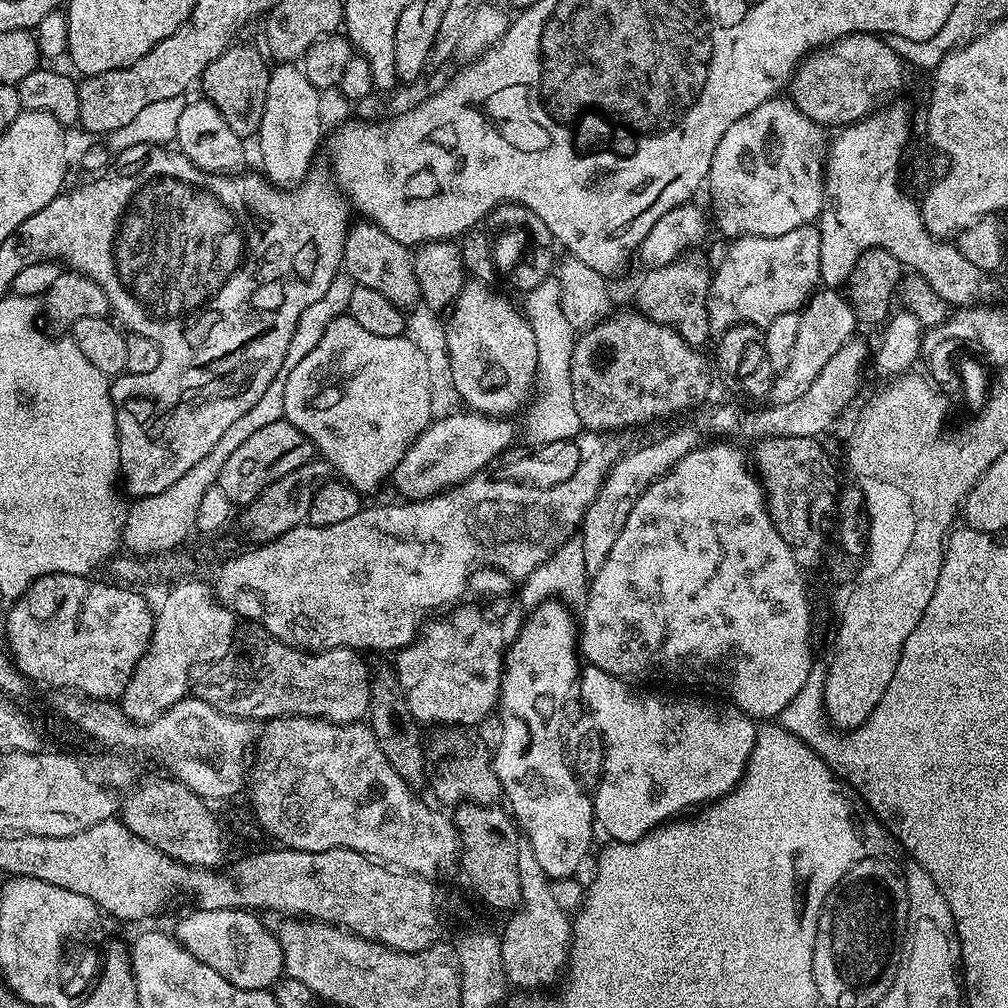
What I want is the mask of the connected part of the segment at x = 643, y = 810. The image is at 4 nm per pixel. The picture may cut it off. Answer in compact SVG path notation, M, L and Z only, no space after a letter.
M591 666L585 667L578 677L578 692L584 695L584 704L589 708L590 719L600 730L606 745L604 758L604 772L600 775L600 783L594 789L595 823L613 841L625 844L642 838L647 832L653 832L665 822L671 822L701 806L707 805L714 800L720 800L728 792L733 792L736 783L743 778L746 766L750 762L750 754L756 745L756 733L758 731L757 721L747 716L742 709L737 708L731 702L715 704L712 700L699 700L696 696L659 696L656 692L635 692L631 683L625 682L618 676L606 674L606 670L598 670Z

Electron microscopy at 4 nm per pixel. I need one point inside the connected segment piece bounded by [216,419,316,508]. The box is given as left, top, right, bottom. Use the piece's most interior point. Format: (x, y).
(278, 448)

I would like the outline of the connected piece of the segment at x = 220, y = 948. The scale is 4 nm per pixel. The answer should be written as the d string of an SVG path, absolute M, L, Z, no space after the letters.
M196 908L192 912L174 929L176 940L184 949L238 988L268 990L273 987L268 983L268 962L284 965L285 959L280 941L270 928L268 930L262 924L257 913L242 908L204 911Z

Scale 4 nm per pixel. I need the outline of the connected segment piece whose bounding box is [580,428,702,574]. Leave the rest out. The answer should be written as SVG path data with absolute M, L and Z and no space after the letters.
M680 428L672 432L662 440L656 440L653 444L644 444L633 452L625 451L620 461L612 465L608 477L604 479L599 494L596 496L588 513L584 516L584 522L580 532L580 541L583 546L583 557L586 558L586 570L594 574L602 570L602 562L610 558L610 550L614 550L614 542L618 542L618 534L626 526L626 518L630 518L630 512L634 510L634 504L638 498L650 487L659 476L666 475L671 468L686 454L690 454L695 448L701 447L700 432L696 428Z

